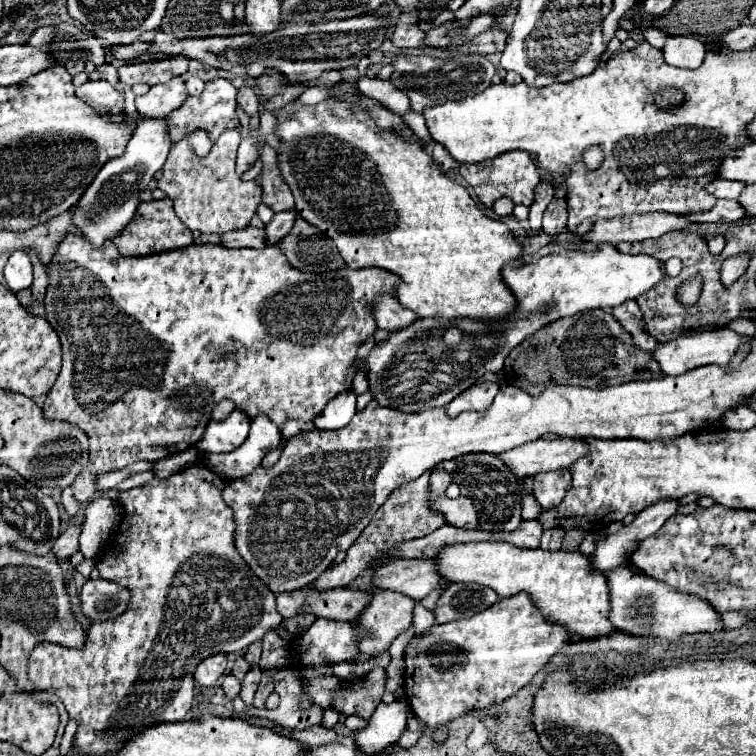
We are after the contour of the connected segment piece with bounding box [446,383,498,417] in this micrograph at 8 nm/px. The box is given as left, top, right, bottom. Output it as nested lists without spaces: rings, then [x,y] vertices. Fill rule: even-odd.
[[[482,383],[482,385],[472,385],[470,389],[466,389],[464,393],[460,393],[460,397],[456,397],[456,401],[450,401],[446,405],[446,413],[450,417],[456,417],[462,411],[480,411],[480,409],[488,409],[488,405],[492,405],[494,397],[498,393],[498,383]]]

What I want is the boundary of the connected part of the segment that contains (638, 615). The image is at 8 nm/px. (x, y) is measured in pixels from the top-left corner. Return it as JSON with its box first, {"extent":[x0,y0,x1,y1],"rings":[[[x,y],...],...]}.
{"extent":[608,565,720,641],"rings":[[[620,565],[608,571],[608,585],[612,597],[610,621],[616,629],[634,635],[652,635],[668,641],[676,641],[682,633],[706,633],[706,631],[720,631],[720,615],[714,611],[712,605],[698,597],[682,595],[672,591],[668,585],[638,573],[632,565]]]}

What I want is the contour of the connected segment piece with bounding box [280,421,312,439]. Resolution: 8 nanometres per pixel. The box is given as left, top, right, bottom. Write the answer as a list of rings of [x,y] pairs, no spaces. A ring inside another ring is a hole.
[[[288,421],[288,423],[280,429],[280,433],[282,433],[284,439],[288,439],[288,437],[296,436],[300,431],[306,431],[306,429],[312,429],[312,425],[302,425],[302,423],[296,423],[296,421]]]

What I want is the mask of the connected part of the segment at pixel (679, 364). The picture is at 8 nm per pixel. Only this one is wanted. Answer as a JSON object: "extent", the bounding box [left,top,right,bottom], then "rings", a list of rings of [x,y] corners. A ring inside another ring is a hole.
{"extent":[652,329,748,375],"rings":[[[714,329],[714,331],[704,331],[698,335],[690,335],[690,337],[678,337],[674,341],[662,343],[652,357],[660,363],[660,369],[666,375],[682,375],[694,367],[702,367],[702,365],[728,365],[730,359],[736,355],[736,351],[740,349],[740,345],[748,343],[746,335],[738,335],[732,329]]]}

